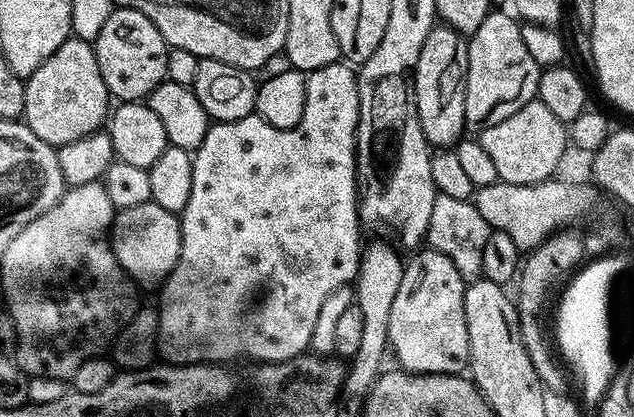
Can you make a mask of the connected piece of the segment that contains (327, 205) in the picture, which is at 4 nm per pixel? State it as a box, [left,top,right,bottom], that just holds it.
[159,62,362,365]

